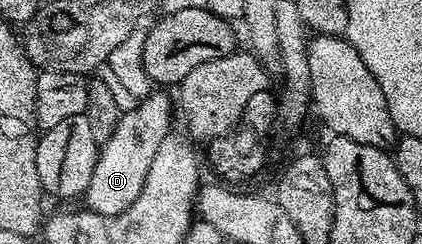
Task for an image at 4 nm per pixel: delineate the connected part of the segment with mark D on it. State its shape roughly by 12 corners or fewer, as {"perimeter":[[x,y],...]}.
{"perimeter":[[152,92],[122,111],[99,147],[86,209],[110,220],[133,204],[171,102]]}

